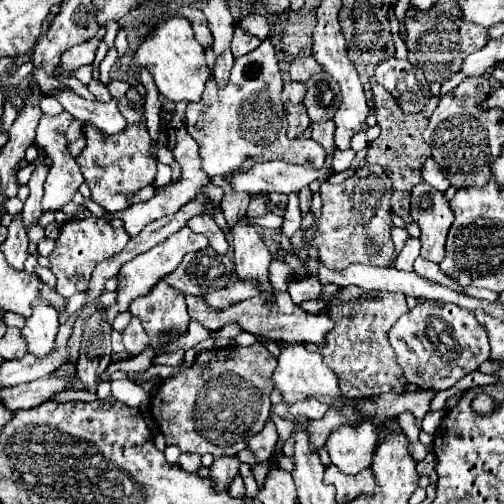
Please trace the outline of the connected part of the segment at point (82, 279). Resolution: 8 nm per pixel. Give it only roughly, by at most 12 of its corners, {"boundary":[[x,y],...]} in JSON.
{"boundary":[[105,218],[61,226],[49,270],[57,294],[85,292],[93,268],[129,242]]}

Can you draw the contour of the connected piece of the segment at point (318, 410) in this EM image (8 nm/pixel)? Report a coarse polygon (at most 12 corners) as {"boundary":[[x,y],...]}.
{"boundary":[[311,398],[289,408],[293,418],[323,418],[327,404]]}

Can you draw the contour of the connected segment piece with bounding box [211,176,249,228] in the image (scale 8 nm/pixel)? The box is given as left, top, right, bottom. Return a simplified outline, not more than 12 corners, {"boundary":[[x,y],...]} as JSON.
{"boundary":[[215,176],[213,184],[221,186],[223,216],[233,228],[247,210],[249,194],[235,192],[223,176]]}

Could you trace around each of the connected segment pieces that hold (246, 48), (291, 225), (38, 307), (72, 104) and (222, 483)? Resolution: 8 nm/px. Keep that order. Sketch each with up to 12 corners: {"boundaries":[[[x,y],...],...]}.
{"boundaries":[[[235,26],[231,42],[235,58],[245,56],[261,44],[259,38]],[[291,192],[281,232],[291,238],[301,224],[299,194]],[[37,300],[21,330],[39,358],[55,346],[59,314]],[[73,90],[55,94],[81,122],[105,134],[123,132],[117,100],[89,102]],[[235,456],[215,458],[209,466],[213,488],[227,490],[239,474]]]}

